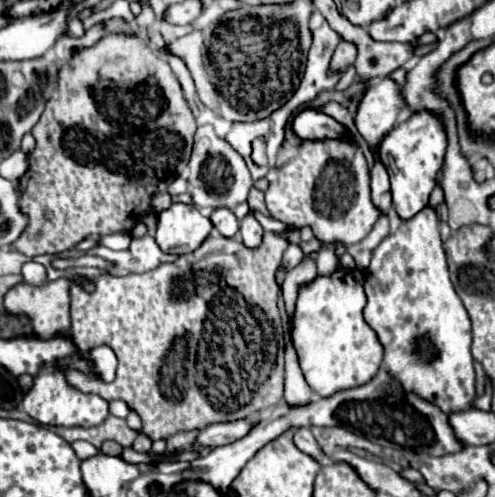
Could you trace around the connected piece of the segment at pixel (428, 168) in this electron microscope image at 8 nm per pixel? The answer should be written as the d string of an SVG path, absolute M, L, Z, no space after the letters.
M420 111L412 115L406 123L390 129L386 137L378 143L378 159L386 167L392 185L392 205L400 219L412 219L418 211L428 205L428 197L436 187L436 175L442 167L446 151L446 133L442 123L426 113Z

